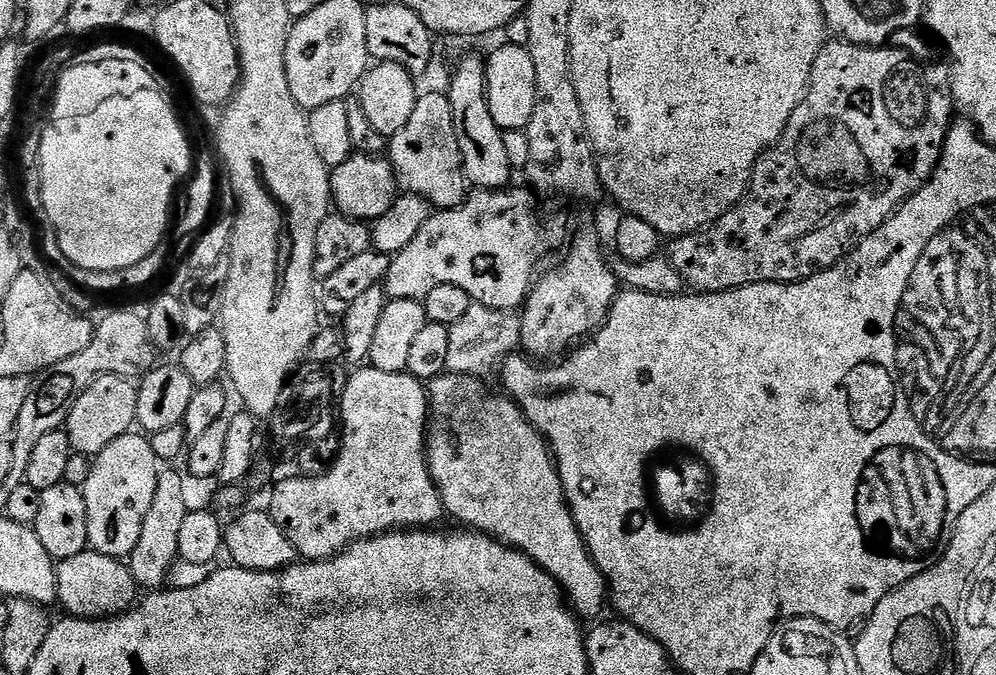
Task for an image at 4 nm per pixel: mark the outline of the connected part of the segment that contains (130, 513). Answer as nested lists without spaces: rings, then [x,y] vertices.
[[[136,430],[126,433],[122,438],[114,438],[106,450],[95,456],[90,476],[86,478],[82,489],[86,502],[88,548],[91,551],[117,558],[131,557],[142,535],[146,510],[150,510],[150,502],[154,502],[154,490],[159,477],[152,441]]]

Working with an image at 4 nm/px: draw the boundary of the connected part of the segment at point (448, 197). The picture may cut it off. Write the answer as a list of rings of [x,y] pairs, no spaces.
[[[443,91],[417,95],[414,114],[388,141],[386,159],[392,165],[397,185],[405,193],[421,196],[433,209],[457,208],[466,195],[462,154],[454,134],[454,114]]]

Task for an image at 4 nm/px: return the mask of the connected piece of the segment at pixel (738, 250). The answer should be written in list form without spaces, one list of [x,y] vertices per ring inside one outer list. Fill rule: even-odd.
[[[843,42],[825,43],[824,49],[812,64],[812,73],[808,79],[808,91],[801,98],[799,106],[794,110],[786,130],[780,141],[773,144],[760,156],[756,169],[752,171],[752,180],[743,200],[735,204],[715,224],[703,228],[701,232],[691,232],[689,236],[678,236],[666,248],[666,258],[682,274],[685,285],[689,289],[701,292],[728,292],[732,288],[741,288],[747,284],[792,284],[795,280],[805,280],[835,264],[847,256],[856,245],[861,244],[871,232],[881,228],[892,213],[904,201],[919,190],[924,182],[932,177],[936,167],[940,165],[940,155],[948,137],[948,129],[954,123],[954,101],[952,98],[952,81],[947,67],[940,64],[919,64],[908,52],[893,46],[865,46],[863,44],[846,44]]]

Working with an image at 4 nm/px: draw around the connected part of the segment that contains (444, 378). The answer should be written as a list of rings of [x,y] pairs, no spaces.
[[[444,372],[427,381],[428,435],[426,451],[428,469],[444,503],[445,513],[465,529],[482,532],[510,548],[525,552],[560,585],[567,603],[577,617],[595,621],[609,599],[608,581],[604,579],[592,557],[588,555],[580,531],[568,509],[560,474],[554,457],[540,431],[524,417],[511,396],[491,392],[479,376]]]

